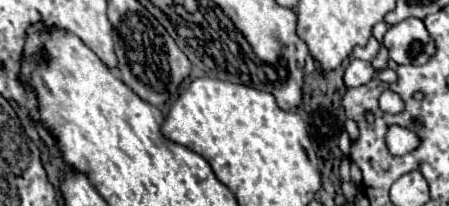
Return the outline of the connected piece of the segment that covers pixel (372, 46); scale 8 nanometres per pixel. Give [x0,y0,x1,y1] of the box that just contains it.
[354,37,380,61]

